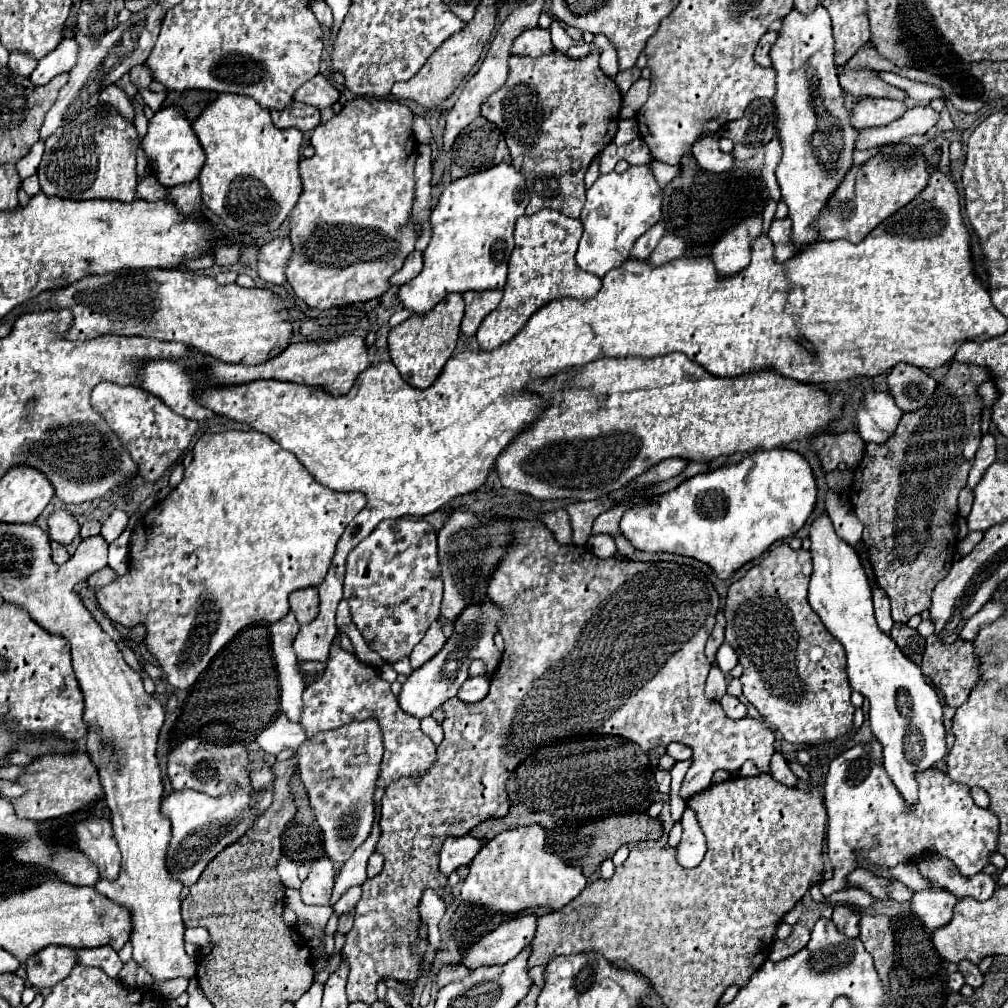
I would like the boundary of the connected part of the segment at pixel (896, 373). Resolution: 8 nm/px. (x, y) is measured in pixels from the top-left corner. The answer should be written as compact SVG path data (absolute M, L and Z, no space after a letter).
M897 364L891 370L887 384L889 392L903 412L917 412L923 408L937 388L937 382L931 376L911 364Z

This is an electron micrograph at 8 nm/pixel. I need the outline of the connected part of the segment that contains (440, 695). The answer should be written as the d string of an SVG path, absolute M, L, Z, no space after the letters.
M489 598L481 600L479 604L469 604L453 624L453 634L447 638L445 646L421 668L413 670L407 682L401 688L399 694L399 704L401 708L415 716L415 718L425 718L429 716L435 708L439 708L447 698L453 698L459 690L459 686L467 680L469 676L469 666L475 658L485 660L489 676L495 672L497 666L493 666L493 636L499 630L499 620L503 620L505 612L501 612L499 606L491 604Z

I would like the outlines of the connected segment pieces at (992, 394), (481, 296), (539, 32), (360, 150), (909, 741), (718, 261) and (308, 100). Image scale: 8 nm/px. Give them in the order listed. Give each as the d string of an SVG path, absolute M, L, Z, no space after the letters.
M993 380L981 382L981 384L979 384L979 388L977 388L977 396L981 398L981 402L983 402L983 408L989 408L989 406L993 406L993 402L997 400L997 388L995 388Z
M483 290L483 292L467 292L465 300L465 316L461 322L461 334L475 336L483 318L497 308L503 298L503 290Z
M531 28L523 32L511 48L513 54L527 54L527 56L543 56L547 52L557 52L551 44L551 34L547 28Z
M361 96L351 102L347 102L337 116L333 116L329 122L319 124L313 134L311 134L311 146L315 148L315 156L301 160L299 170L301 170L301 180L303 180L303 194L299 196L297 206L291 212L291 242L293 242L293 258L291 264L287 266L287 280L293 286L293 292L311 308L327 310L333 306L347 306L347 304L357 304L357 302L367 302L373 298L379 298L387 288L389 288L389 276L395 274L401 266L407 254L413 250L415 244L415 230L409 224L409 214L411 214L411 202L413 202L413 192L415 192L415 182L413 182L413 166L417 158L417 146L411 130L412 111L397 102L397 100L377 100L371 96Z
M821 516L811 524L809 538L813 554L809 604L823 620L825 628L843 644L849 684L871 702L869 722L873 736L883 746L885 772L891 780L899 780L899 792L911 804L917 800L917 782L913 774L935 766L947 752L943 704L935 688L923 678L921 668L907 660L907 656L899 652L899 646L877 628L871 586L857 552L835 534L827 516Z
M751 214L735 222L715 244L711 256L721 276L731 276L751 260L751 242L763 232L761 214Z
M317 74L315 78L307 80L297 92L295 92L295 100L301 104L309 104L317 110L323 110L327 106L333 106L339 100L339 90L335 90L335 86L329 82L327 76Z

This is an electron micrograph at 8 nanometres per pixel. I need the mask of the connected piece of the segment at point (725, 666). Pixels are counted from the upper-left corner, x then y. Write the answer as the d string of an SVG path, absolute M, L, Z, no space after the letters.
M727 642L721 644L721 648L717 650L715 664L719 666L719 670L721 670L723 674L729 674L729 672L737 666L737 654L735 654L735 650L733 650Z

